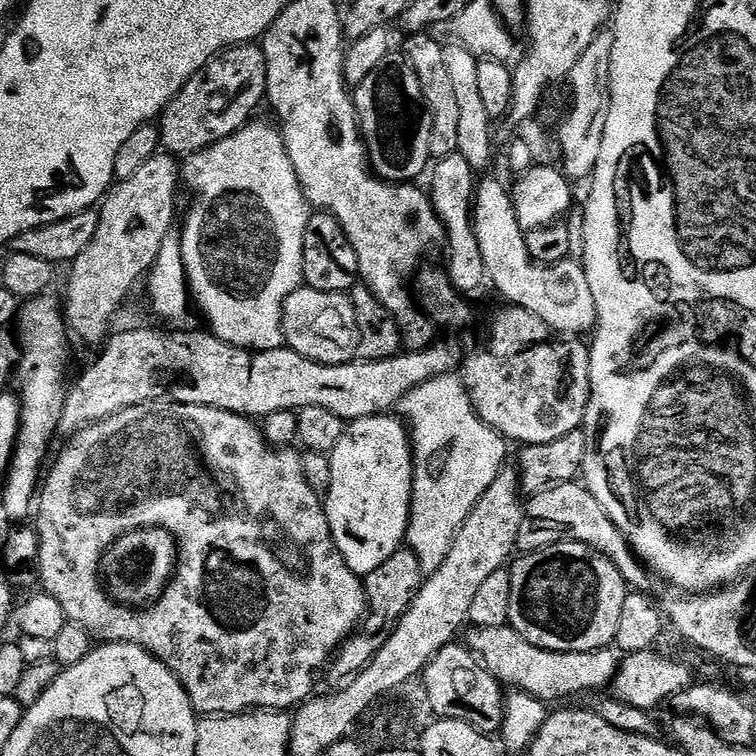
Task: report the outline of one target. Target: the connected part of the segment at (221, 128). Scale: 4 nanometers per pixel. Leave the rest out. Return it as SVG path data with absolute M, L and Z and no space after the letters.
M249 42L225 48L223 52L213 56L212 60L182 86L179 94L170 101L158 117L158 133L165 153L176 158L187 158L195 152L214 146L227 136L232 136L253 119L252 111L266 100L266 58L264 49L259 43Z

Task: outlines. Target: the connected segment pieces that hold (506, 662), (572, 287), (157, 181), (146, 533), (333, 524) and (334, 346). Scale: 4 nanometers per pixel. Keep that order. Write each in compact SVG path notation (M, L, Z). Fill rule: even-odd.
M511 626L499 628L472 628L466 644L481 664L500 681L501 685L519 690L535 700L564 702L567 696L599 693L607 689L616 678L621 657L612 648L599 648L585 652L551 652L536 648Z
M481 179L476 186L472 210L472 231L478 238L478 250L482 250L484 271L509 305L530 310L546 322L553 333L591 333L596 327L594 294L590 294L590 282L586 282L583 263L569 258L557 264L536 264L526 250L524 232L518 226L514 214L514 202L509 185L500 180Z
M157 154L150 158L150 162L145 162L134 174L130 174L130 178L113 183L111 187L109 187L98 208L100 221L98 222L98 228L94 230L94 238L90 238L90 246L86 246L86 250L82 250L82 254L78 254L78 258L71 261L70 264L72 273L68 276L68 301L66 299L63 301L62 311L64 313L64 323L73 341L81 340L84 344L96 344L95 346L103 345L104 341L107 340L110 335L110 329L113 327L113 325L111 326L112 315L123 306L124 299L132 292L132 287L134 287L139 280L141 283L142 277L152 271L152 265L156 262L158 250L162 247L162 240L165 238L166 232L174 226L174 220L172 219L176 216L176 180L178 184L177 161L173 159L171 155Z
M136 528L122 533L100 561L102 583L108 595L125 608L155 604L176 571L177 551L176 539L165 528Z
M392 414L351 421L328 456L328 465L330 482L322 499L336 549L353 574L369 576L401 548L408 534L412 442L405 421Z
M307 286L297 288L294 294L284 299L283 343L319 364L347 364L355 361L362 332L358 327L358 312L352 309L348 299L342 292L323 292Z

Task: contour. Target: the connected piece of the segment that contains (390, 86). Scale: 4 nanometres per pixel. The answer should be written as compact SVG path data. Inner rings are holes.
M389 54L382 58L378 66L371 71L364 82L354 88L356 105L356 123L360 126L360 139L364 141L364 150L368 154L368 162L373 172L381 180L390 184L407 184L419 181L419 176L429 171L432 155L430 154L430 106L422 94L422 82L418 82L418 74L414 74L412 64L403 54Z

